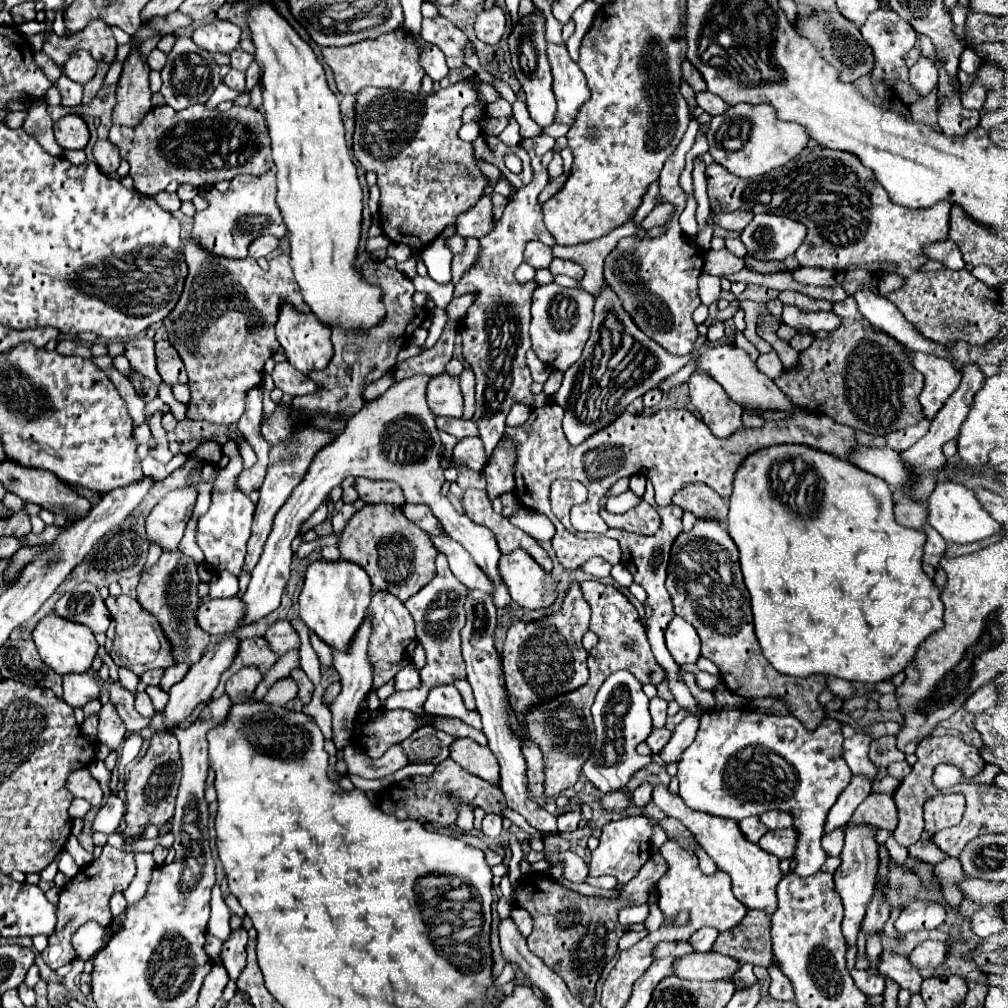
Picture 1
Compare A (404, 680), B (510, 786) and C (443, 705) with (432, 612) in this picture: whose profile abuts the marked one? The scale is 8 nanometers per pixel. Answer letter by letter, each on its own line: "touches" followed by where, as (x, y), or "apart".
A: touches (411, 688)
B: touches (460, 634)
C: touches (431, 690)

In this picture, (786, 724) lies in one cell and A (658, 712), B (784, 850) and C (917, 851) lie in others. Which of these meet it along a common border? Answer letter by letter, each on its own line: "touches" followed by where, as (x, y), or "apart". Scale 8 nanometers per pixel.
A: apart
B: touches (796, 840)
C: apart

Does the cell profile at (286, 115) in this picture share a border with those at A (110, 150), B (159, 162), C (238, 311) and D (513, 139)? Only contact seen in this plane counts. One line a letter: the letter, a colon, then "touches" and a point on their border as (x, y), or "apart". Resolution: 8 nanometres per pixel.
A: apart
B: touches (269, 137)
C: touches (296, 283)
D: apart

